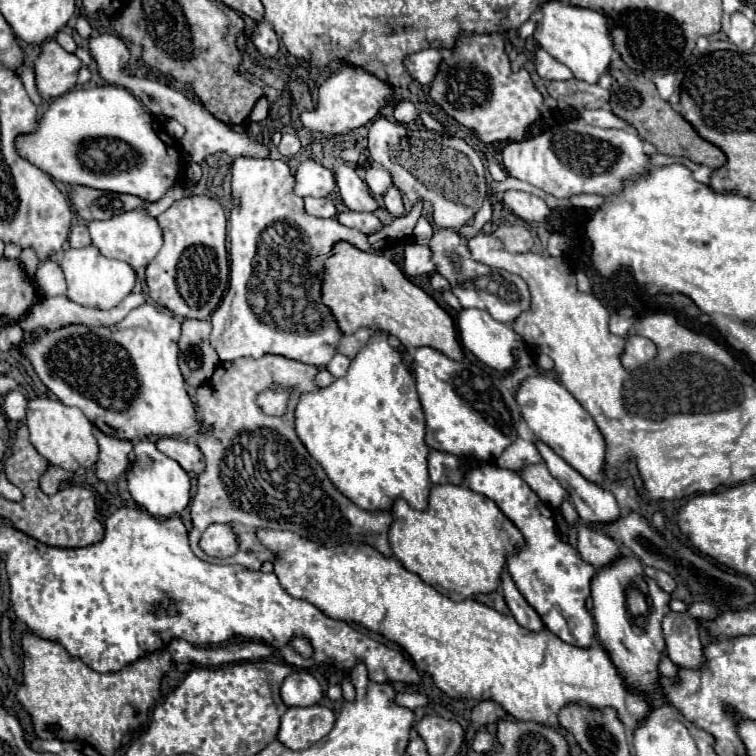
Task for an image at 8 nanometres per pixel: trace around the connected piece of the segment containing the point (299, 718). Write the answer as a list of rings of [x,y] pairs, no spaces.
[[[323,705],[291,707],[281,717],[277,741],[287,749],[301,751],[315,745],[335,725],[335,715]]]

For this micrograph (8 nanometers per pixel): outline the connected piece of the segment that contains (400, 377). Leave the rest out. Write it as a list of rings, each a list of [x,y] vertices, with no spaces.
[[[383,333],[371,337],[357,357],[351,359],[351,367],[345,377],[335,379],[333,385],[315,393],[303,393],[295,409],[295,427],[301,443],[309,455],[323,467],[327,477],[337,485],[349,501],[367,513],[389,511],[397,497],[409,501],[417,511],[425,511],[429,505],[429,447],[425,445],[425,413],[417,397],[417,387],[407,367],[401,363],[401,355],[395,345],[389,343]]]

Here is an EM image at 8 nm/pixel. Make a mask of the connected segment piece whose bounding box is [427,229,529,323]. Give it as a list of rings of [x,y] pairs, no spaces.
[[[437,229],[427,247],[433,255],[435,271],[453,285],[453,293],[459,297],[461,307],[485,309],[491,313],[493,319],[501,323],[511,323],[517,319],[519,313],[529,309],[527,283],[513,273],[507,273],[503,269],[491,269],[487,265],[473,261],[469,247],[465,245],[463,237],[459,237],[459,233],[451,229]]]

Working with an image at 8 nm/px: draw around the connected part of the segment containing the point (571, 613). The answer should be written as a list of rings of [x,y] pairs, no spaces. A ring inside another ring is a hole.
[[[463,459],[467,467],[465,485],[475,493],[481,493],[497,503],[497,507],[515,523],[523,533],[527,545],[507,559],[507,571],[513,577],[517,589],[537,609],[545,627],[555,633],[561,641],[575,647],[591,647],[595,641],[595,623],[591,611],[587,611],[585,601],[591,595],[591,579],[595,577],[595,567],[585,563],[575,547],[561,541],[555,531],[553,511],[545,505],[529,485],[515,473],[499,469],[495,463]],[[471,465],[471,469],[469,469]]]

